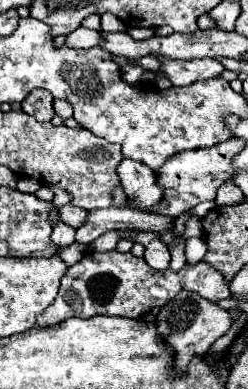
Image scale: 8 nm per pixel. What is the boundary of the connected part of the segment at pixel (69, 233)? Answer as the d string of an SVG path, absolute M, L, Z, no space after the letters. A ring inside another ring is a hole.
M56 210L50 212L50 219L52 219L53 233L51 235L52 241L58 247L67 247L75 241L76 231L68 225L64 225L61 221L58 221L58 213Z

